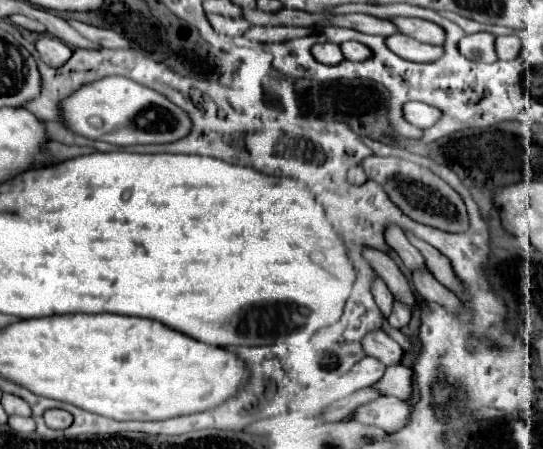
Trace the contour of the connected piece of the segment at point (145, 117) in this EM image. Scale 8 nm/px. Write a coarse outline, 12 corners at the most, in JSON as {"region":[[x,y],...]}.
{"region":[[125,76],[61,100],[73,134],[115,146],[183,138],[191,120]]}

